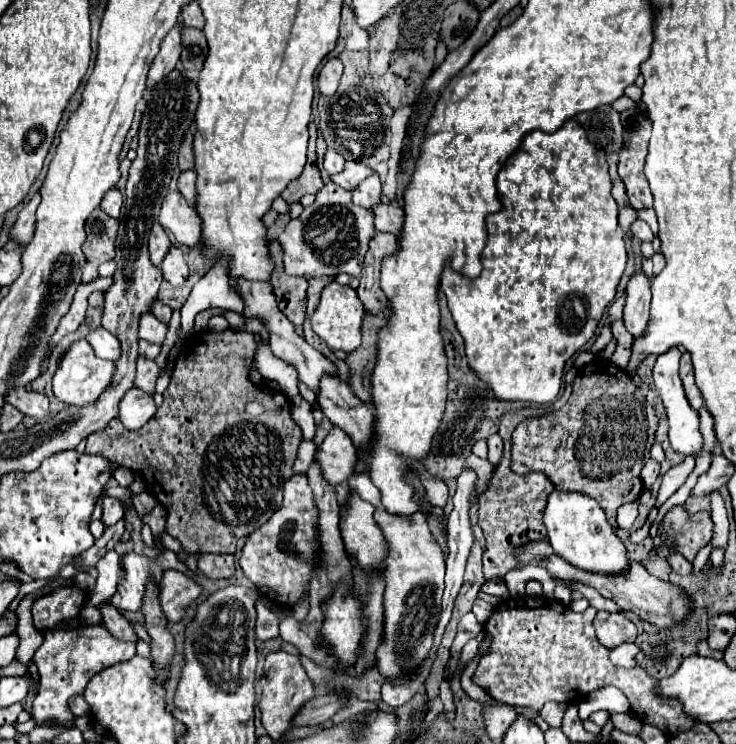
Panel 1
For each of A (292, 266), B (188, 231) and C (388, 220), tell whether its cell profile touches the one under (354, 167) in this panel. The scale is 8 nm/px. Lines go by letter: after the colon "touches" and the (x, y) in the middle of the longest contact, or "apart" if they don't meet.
A: touches (342, 186)
B: apart
C: apart

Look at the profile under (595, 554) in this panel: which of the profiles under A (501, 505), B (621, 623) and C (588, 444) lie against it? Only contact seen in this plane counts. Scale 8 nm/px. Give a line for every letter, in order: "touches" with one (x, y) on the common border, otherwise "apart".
A: touches (543, 511)
B: apart
C: touches (591, 498)

